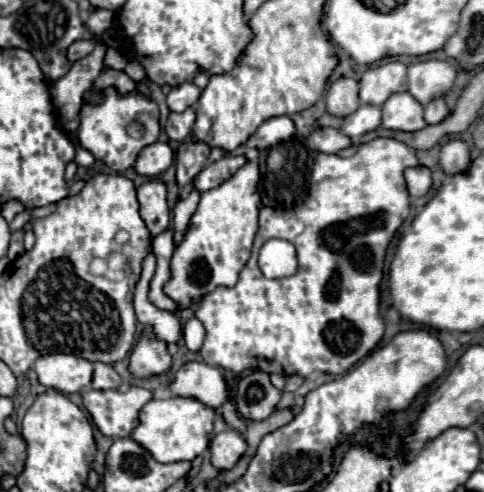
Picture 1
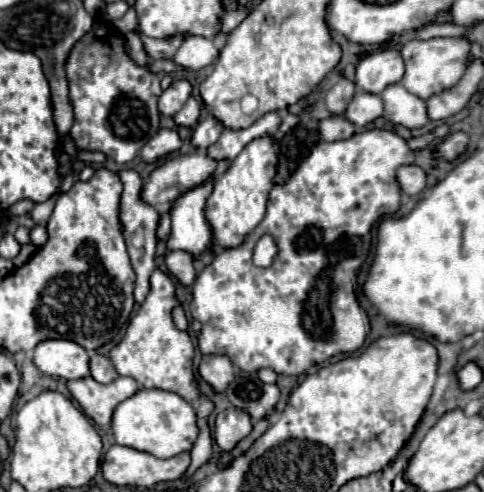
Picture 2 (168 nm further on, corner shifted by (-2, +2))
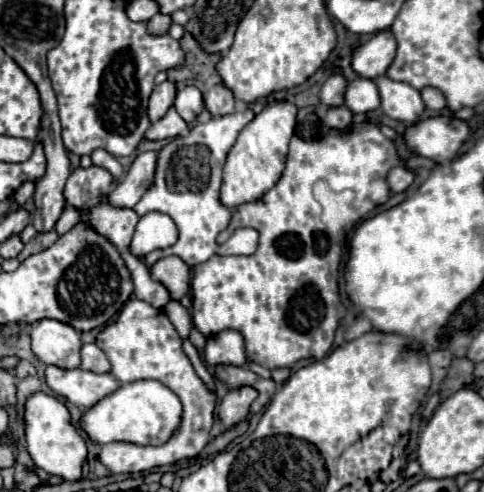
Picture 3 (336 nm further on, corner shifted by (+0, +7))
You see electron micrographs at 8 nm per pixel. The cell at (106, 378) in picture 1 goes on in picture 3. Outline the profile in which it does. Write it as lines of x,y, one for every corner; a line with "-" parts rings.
86,343
82,345
82,363
80,369
86,371
94,371
94,373
108,373
110,371
110,361
104,355
102,349
98,349
94,343

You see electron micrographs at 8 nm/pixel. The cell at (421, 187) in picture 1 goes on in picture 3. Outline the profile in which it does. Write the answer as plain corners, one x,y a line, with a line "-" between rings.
398,165
394,167
390,173
388,173
388,187
392,193
402,193
410,187
410,183
414,181
414,173
408,171
404,165

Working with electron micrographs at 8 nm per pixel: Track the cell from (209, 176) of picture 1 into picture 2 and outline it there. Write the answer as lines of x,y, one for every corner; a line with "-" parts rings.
196,150
192,154
186,154
186,156
178,156
178,158
172,158
168,160
166,164
158,166
152,174
150,174
150,180
144,184
142,188
142,198
156,206
156,208
162,208
162,206
168,206
170,202
174,202
178,196
206,184
208,180
224,174
226,170
230,168
230,160
214,160
210,158
204,150

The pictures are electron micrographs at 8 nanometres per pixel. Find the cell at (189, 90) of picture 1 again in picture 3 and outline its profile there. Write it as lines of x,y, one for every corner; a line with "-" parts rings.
164,81
154,87
150,95
150,105
148,105
148,117
152,123
156,123
164,113
174,105
176,99
176,85
170,81

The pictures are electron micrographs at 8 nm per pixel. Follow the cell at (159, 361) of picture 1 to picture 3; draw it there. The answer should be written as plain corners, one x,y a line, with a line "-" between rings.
130,299
120,309
118,319
106,325
98,337
96,345
106,353
108,361
112,363
112,375
120,383
140,381
140,379
156,379
170,387
182,401
182,419
172,433
172,437
158,447
152,445
136,445
136,443
106,443
100,449
100,461
112,473
140,473
154,469
158,465
172,465
180,459
198,457
198,453
210,441
210,429
214,423
214,407
216,407
216,393
206,387
206,383
196,375
190,359
182,351
182,339
176,333
174,325
168,321
162,309
156,309
140,299

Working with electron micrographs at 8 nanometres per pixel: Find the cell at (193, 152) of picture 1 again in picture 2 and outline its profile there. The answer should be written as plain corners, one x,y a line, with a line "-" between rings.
206,116
194,130
190,136
190,146
198,148
198,150
208,150
222,132
222,124
214,118
214,116

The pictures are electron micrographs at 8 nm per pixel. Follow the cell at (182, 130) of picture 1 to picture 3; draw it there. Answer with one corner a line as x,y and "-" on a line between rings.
186,85
178,91
176,95
176,103
174,103
176,111
180,113
180,117
186,121
186,123
194,123
196,117
202,113
204,109
204,99
202,99
202,93
198,87
194,85

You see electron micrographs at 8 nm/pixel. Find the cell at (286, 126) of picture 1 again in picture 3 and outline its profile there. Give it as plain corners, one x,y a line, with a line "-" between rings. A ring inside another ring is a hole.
250,109
236,111
230,115
222,117
212,117
208,123
198,123
192,127
186,135
180,135
166,143
158,151
158,161
156,161
156,173
154,173
154,183
152,187
142,195
142,199
134,205
134,211
138,215
144,215
148,211
160,211
172,217
172,221
178,227
178,241
172,247
166,249
156,249
148,255
144,255
144,263
152,265
154,261
168,257
168,255
178,255
184,259
186,265
198,265
208,261
216,253
216,235
224,231
232,219
232,209
220,203
220,185
222,185
222,165
226,161
226,155
230,147
236,143
238,133
242,127
252,121
254,113
-
200,147
208,147
210,151
210,177
202,181
202,155

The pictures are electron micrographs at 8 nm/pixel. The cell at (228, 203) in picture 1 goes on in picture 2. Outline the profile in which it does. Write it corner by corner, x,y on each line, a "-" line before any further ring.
272,138
250,142
230,164
230,168
214,180
214,190
206,200
206,220
212,228
212,252
236,248
246,242
248,234
262,222
268,192
278,162
278,146

